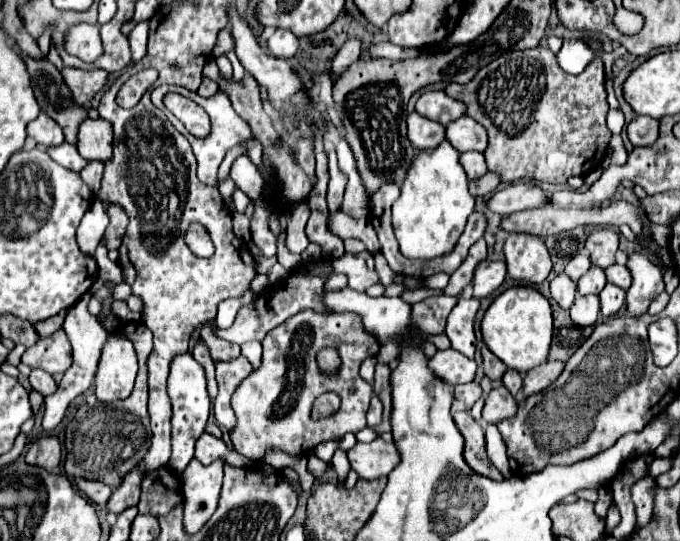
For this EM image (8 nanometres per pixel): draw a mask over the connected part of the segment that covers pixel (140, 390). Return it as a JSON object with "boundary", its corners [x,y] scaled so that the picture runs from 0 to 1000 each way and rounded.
{"boundary":[[[188,593],[179,597],[176,616],[185,619],[200,645],[203,656],[203,697],[197,723],[191,738],[168,741],[168,745],[153,745],[153,741],[138,741],[126,745],[115,756],[112,771],[100,782],[97,789],[97,852],[94,867],[103,882],[126,882],[126,885],[141,885],[150,889],[162,900],[174,900],[179,882],[203,860],[203,852],[215,841],[215,830],[221,826],[221,774],[218,774],[218,686],[215,686],[215,664],[224,649],[224,612],[215,608],[209,593]]]}

